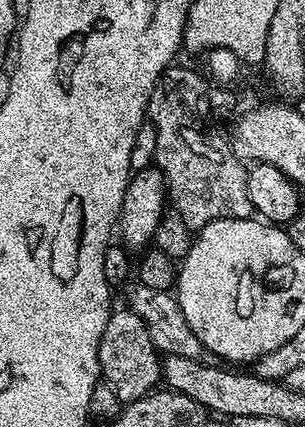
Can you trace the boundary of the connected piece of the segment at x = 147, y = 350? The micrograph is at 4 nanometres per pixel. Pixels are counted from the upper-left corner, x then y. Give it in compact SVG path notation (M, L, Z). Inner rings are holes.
M129 310L111 311L108 326L98 347L98 370L103 381L110 383L114 396L128 405L141 396L148 396L159 387L162 380L162 360L155 348L145 323L134 312Z

